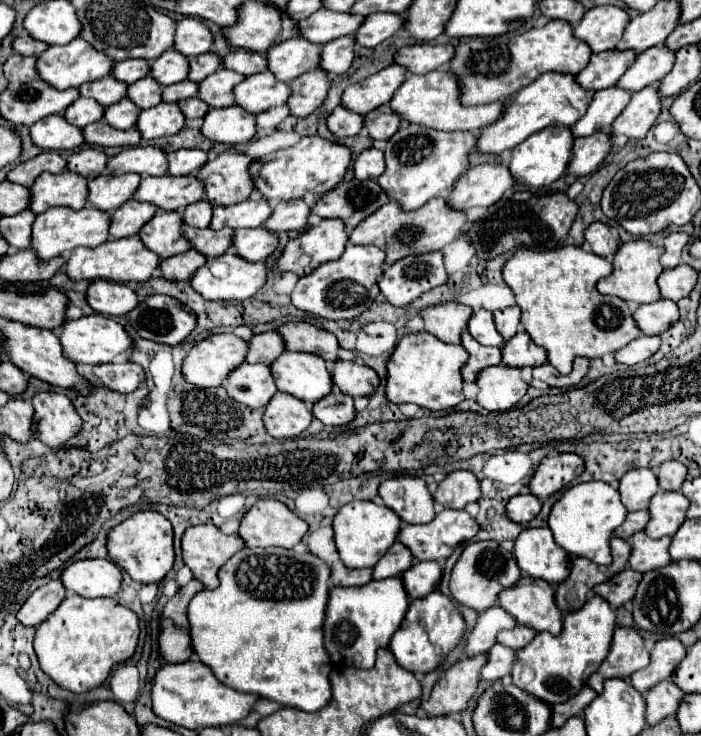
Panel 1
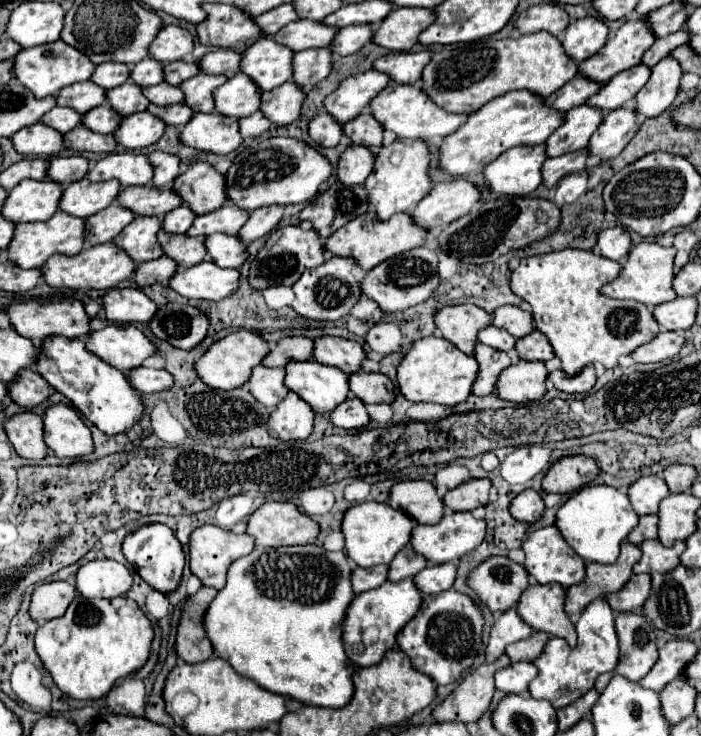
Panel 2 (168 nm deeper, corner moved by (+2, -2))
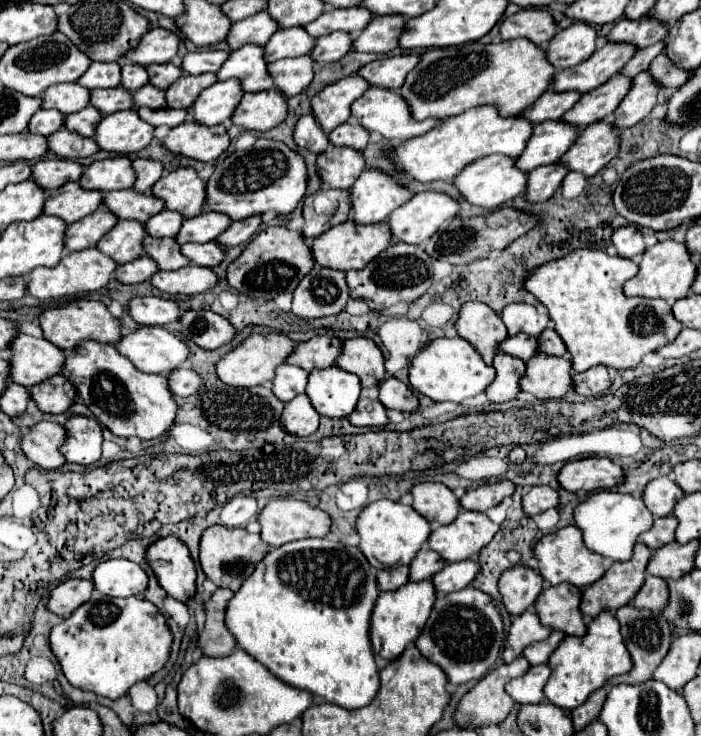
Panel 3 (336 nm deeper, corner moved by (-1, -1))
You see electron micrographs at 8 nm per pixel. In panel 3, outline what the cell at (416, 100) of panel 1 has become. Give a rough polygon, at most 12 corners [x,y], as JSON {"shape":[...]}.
{"shape":[[369,87],[351,117],[385,139],[409,139],[439,121],[417,123],[399,93]]}

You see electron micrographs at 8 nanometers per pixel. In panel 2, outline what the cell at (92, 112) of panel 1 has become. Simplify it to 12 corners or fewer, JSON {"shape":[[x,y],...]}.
{"shape":[[52,108],[44,124],[66,134],[82,124],[74,108]]}

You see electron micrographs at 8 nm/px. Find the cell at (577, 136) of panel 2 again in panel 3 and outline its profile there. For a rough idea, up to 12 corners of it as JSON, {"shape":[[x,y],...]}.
{"shape":[[561,121],[533,127],[517,169],[555,163],[577,131]]}

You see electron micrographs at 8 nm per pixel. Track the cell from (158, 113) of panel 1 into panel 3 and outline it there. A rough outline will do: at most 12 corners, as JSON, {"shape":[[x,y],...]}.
{"shape":[[133,109],[99,121],[101,151],[127,155],[151,143],[153,127]]}

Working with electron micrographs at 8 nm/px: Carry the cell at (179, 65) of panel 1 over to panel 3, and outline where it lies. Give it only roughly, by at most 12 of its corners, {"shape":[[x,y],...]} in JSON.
{"shape":[[135,63],[121,67],[121,87],[135,91],[147,85],[147,69]]}

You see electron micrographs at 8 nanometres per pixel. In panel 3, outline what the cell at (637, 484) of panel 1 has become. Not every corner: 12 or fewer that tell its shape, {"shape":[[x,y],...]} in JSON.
{"shape":[[671,477],[647,483],[643,501],[657,517],[673,515],[685,497]]}

